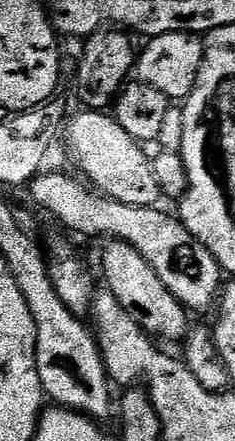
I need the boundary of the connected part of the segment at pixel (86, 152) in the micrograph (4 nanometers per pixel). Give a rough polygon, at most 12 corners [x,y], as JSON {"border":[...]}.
{"border":[[109,112],[73,114],[66,145],[101,196],[163,196],[151,154]]}

